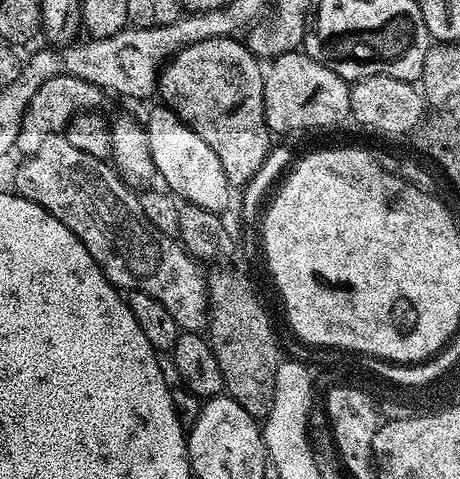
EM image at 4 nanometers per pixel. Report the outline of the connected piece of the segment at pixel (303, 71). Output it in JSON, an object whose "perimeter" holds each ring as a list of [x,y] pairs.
{"perimeter":[[[305,51],[289,52],[283,56],[275,56],[269,61],[262,81],[264,86],[264,114],[266,125],[271,133],[298,132],[301,128],[334,128],[345,120],[351,119],[350,115],[350,84],[340,78],[328,66],[319,60],[313,60]]]}

